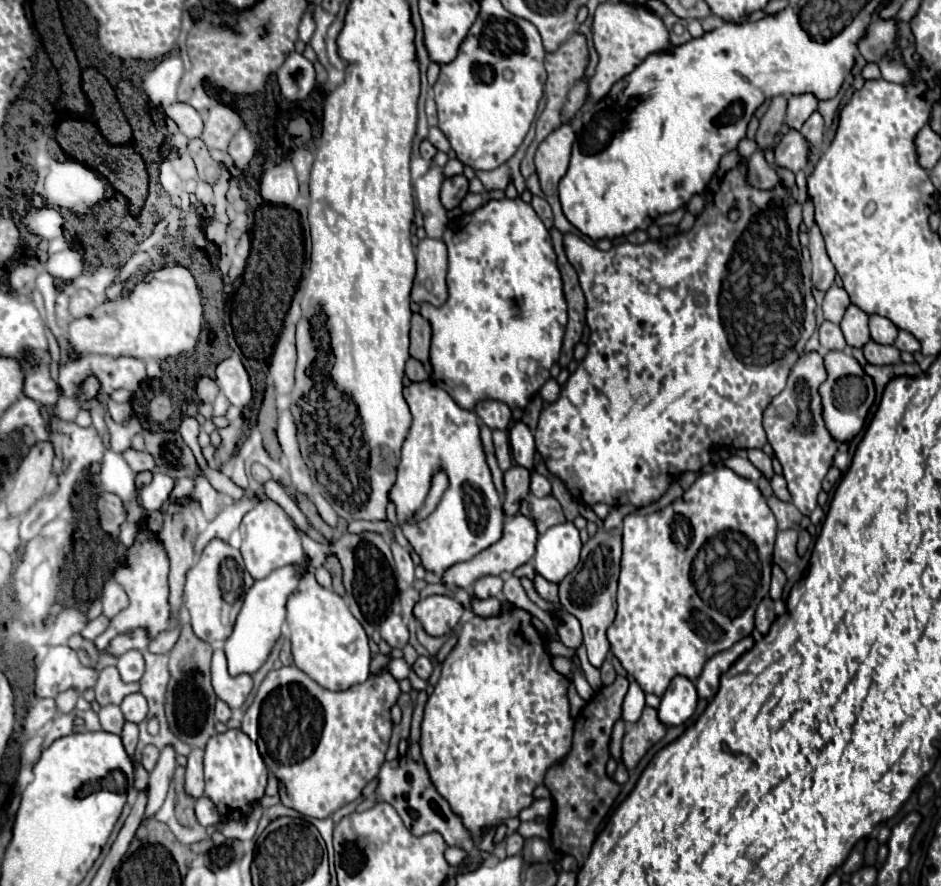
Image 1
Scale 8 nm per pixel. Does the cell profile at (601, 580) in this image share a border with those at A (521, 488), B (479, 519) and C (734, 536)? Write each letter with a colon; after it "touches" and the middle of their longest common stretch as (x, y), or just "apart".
A: apart
B: apart
C: touches (616, 594)

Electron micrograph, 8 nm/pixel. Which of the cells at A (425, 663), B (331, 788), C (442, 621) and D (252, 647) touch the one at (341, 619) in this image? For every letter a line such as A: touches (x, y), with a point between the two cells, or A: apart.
A: apart
B: touches (324, 686)
C: apart
D: touches (287, 601)

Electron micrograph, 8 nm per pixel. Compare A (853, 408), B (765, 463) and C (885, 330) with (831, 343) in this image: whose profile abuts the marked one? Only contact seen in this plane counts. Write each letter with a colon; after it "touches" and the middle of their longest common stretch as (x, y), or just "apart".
A: touches (835, 350)
B: apart
C: apart

